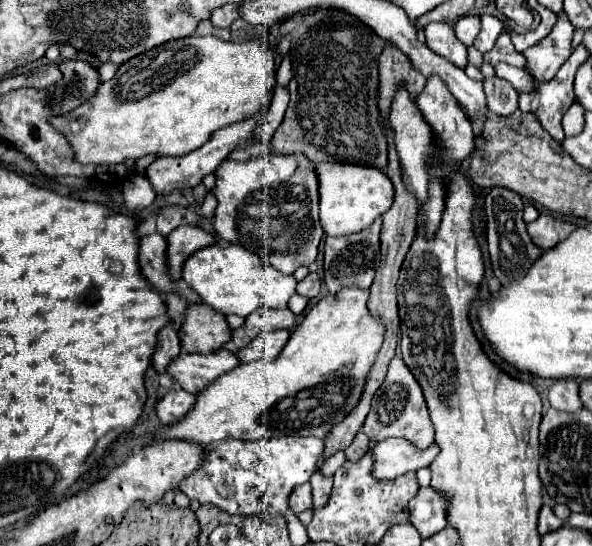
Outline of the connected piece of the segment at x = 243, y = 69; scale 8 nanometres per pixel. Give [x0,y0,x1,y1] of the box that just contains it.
[51,35,277,165]

